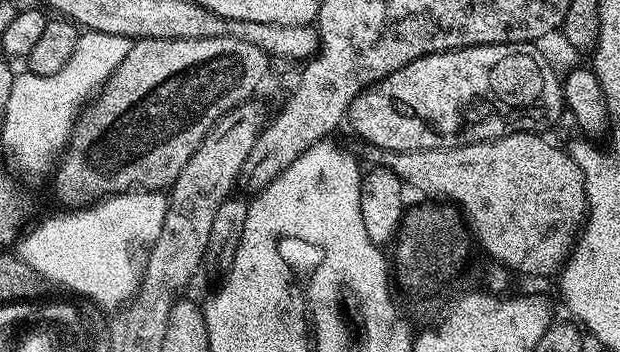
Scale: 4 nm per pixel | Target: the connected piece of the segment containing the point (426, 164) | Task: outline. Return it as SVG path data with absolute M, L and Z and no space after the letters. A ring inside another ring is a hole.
M516 131L510 135L504 135L501 139L488 139L482 143L472 143L462 147L446 147L445 149L423 149L422 151L410 152L409 159L413 167L413 173L407 183L417 191L422 191L422 196L432 197L437 201L448 201L456 205L463 212L466 220L471 224L471 231L476 235L495 235L495 243L513 243L513 263L508 270L521 275L549 275L560 272L565 266L565 260L569 258L584 226L589 209L589 198L585 192L585 174L583 169L573 160L572 154L567 150L560 151L553 143L545 140L546 136L541 133L531 131Z

